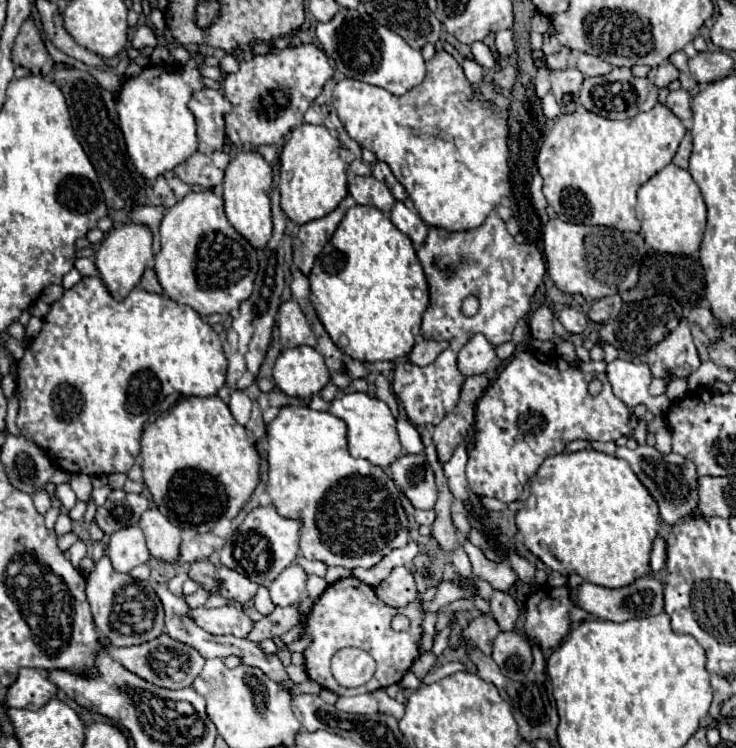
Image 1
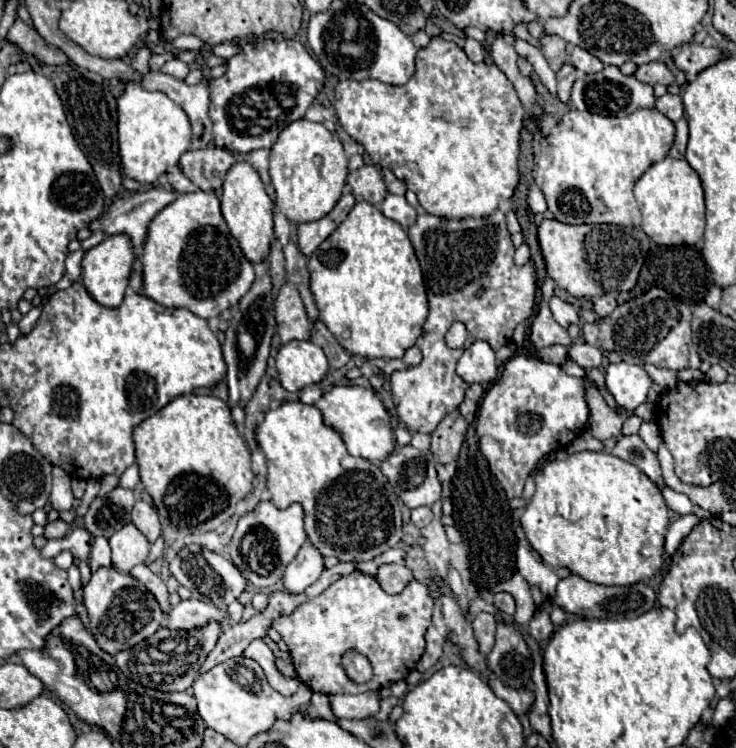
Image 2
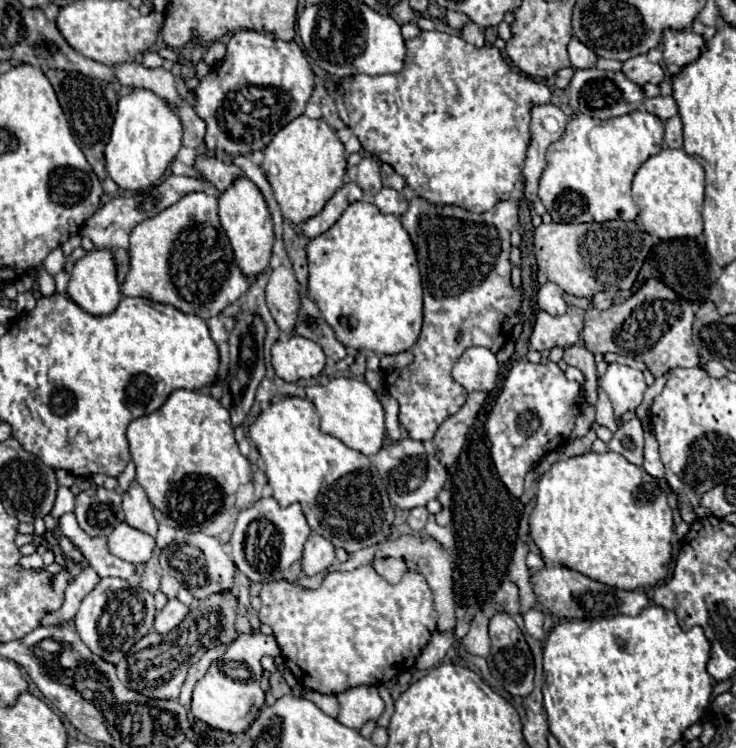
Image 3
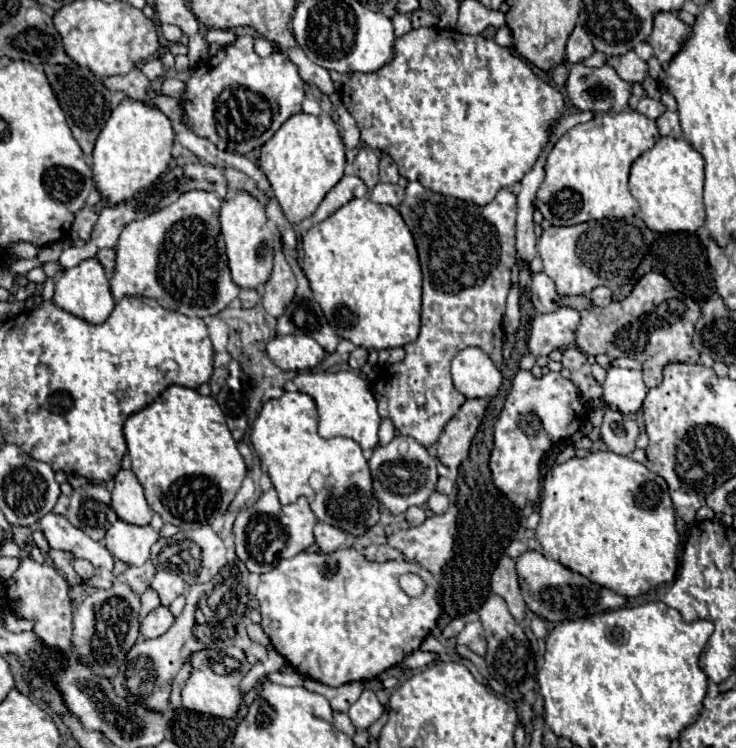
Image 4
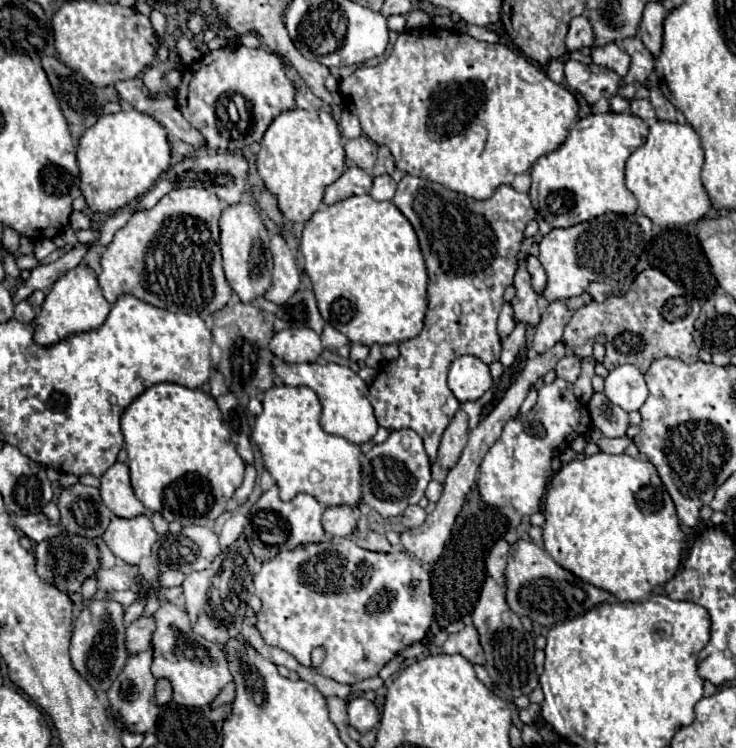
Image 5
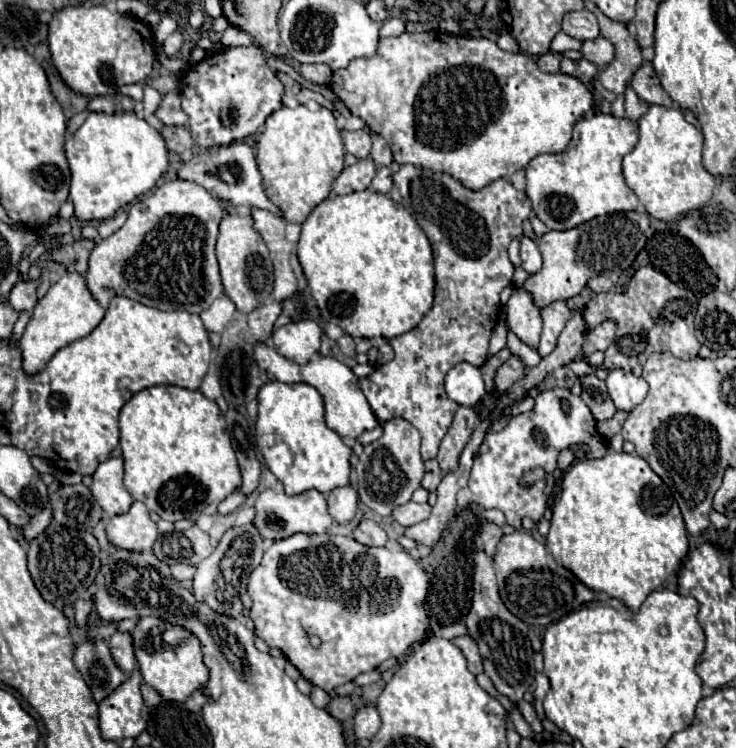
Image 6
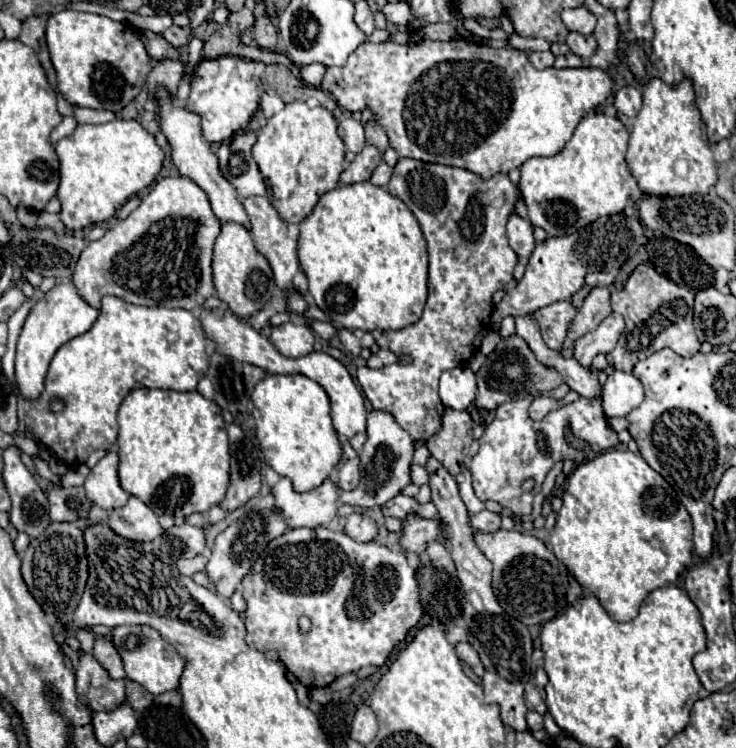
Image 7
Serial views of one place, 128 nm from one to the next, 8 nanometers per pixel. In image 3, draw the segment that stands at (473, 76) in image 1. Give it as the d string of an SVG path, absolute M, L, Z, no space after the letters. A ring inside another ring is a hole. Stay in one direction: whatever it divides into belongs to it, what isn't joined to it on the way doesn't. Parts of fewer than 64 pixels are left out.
M468 24L464 30L462 30L462 38L468 42L468 44L474 44L474 46L484 46L484 34L480 32L480 28L476 24Z

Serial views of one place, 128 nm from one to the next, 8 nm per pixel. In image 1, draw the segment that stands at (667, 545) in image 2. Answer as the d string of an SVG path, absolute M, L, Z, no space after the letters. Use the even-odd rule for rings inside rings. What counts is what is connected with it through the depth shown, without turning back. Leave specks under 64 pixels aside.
M656 538L650 554L650 570L658 572L664 566L664 562L666 562L666 542L662 538Z

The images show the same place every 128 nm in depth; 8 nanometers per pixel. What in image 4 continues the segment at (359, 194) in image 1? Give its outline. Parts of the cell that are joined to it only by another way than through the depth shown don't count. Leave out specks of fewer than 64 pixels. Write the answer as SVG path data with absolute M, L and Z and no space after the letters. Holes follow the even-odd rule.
M360 148L356 160L354 160L354 174L364 180L368 190L372 190L380 178L378 178L378 154L370 148Z

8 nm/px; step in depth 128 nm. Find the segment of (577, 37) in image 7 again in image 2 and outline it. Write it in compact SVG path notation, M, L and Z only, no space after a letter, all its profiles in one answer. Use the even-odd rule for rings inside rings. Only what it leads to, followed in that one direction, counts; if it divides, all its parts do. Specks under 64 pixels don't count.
M664 62L642 64L642 66L638 66L634 76L640 82L646 82L646 84L664 84L664 86L670 86L674 82L674 74L668 70L668 66Z

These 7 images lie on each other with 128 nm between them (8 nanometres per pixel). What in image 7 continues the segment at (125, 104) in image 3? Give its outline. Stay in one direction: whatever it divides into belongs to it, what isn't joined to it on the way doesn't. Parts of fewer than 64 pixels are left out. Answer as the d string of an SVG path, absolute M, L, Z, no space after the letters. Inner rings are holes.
M122 118L106 124L80 124L72 136L56 144L56 154L60 158L58 200L62 204L58 216L70 230L110 220L124 202L156 180L164 162L164 152L154 136L140 122Z

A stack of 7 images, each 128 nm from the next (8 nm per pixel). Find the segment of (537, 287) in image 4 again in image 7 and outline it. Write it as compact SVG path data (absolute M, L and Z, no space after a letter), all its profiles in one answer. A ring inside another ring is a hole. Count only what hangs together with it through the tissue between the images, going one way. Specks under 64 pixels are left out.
M512 214L508 220L508 238L510 238L510 246L512 250L518 254L518 258L528 260L534 252L534 236L532 236L534 226L520 218L518 214Z

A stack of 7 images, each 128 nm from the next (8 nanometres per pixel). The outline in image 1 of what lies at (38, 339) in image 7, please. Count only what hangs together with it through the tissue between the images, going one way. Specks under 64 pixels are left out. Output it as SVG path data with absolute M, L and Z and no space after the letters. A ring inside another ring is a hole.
M128 222L128 224L122 224L122 226L110 230L96 252L96 268L100 270L100 276L106 282L106 286L110 288L112 296L116 296L118 300L122 300L140 282L146 266L152 260L154 260L152 232L148 226L136 224L136 222Z

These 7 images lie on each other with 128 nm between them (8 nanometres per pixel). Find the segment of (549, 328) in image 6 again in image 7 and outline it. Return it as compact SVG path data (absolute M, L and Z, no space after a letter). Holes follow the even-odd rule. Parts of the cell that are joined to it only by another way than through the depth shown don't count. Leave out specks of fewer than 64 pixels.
M562 300L550 306L544 306L532 314L532 318L540 324L542 338L548 348L560 350L568 324L576 316L576 308L570 304L570 300Z

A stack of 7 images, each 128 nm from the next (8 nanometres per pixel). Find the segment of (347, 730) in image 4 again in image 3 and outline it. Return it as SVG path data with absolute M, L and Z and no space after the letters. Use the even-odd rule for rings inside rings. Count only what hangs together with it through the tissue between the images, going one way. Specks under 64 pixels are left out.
M302 690L300 692L300 698L306 698L310 702L314 702L322 712L326 712L328 716L336 716L338 712L338 700L334 696L326 696L326 694L316 694L316 692L308 692L308 690Z

